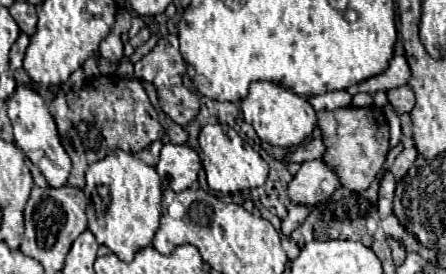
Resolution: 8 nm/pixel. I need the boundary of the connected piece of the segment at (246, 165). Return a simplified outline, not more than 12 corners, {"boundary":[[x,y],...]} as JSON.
{"boundary":[[226,124],[200,130],[208,186],[262,186],[268,164]]}

